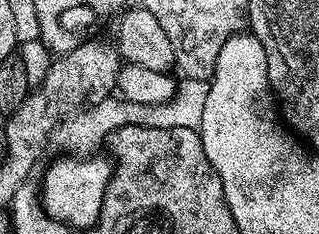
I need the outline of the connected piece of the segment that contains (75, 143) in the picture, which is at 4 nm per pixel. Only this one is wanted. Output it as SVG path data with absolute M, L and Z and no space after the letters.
M183 78L177 84L173 98L160 105L136 105L121 97L111 97L100 101L100 105L88 107L70 116L57 128L56 143L63 147L63 152L86 157L99 150L98 146L107 142L110 132L124 125L140 125L148 129L192 129L198 131L204 117L204 101L208 101L209 82L204 79Z

